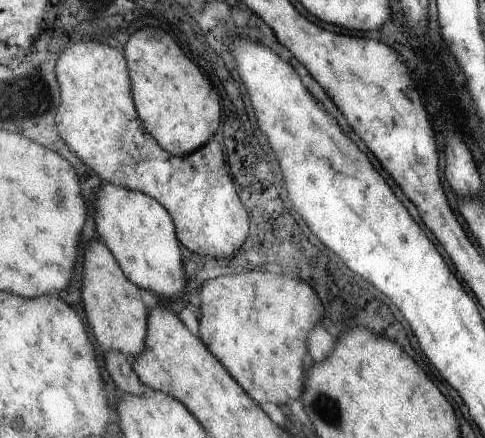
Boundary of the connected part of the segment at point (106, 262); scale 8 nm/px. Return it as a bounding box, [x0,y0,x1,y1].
[84,240,148,358]

